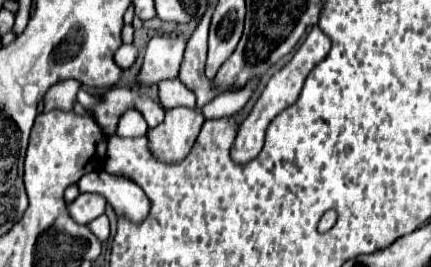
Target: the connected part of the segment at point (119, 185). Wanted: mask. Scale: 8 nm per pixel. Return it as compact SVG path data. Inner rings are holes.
M92 171L78 181L80 193L100 193L114 207L116 215L124 215L132 223L146 219L150 203L144 191L126 177L114 177L106 171Z

